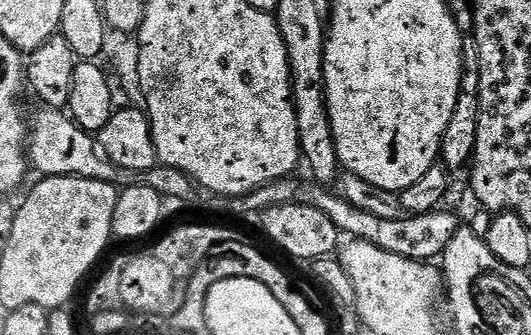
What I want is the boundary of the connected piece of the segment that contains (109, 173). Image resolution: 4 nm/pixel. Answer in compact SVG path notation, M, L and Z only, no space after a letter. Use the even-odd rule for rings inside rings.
M43 109L32 120L28 134L28 162L46 177L81 177L109 182L116 188L141 185L141 174L118 168L104 157L98 148L94 136L85 132L62 110Z

